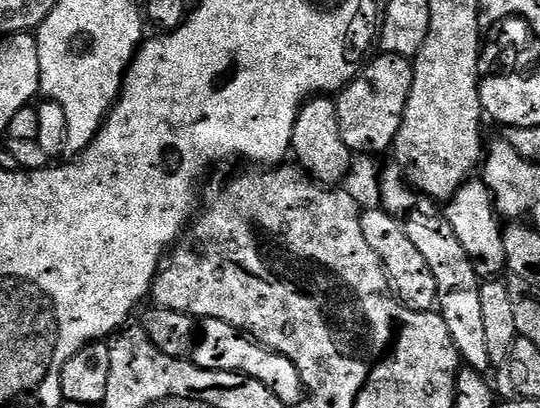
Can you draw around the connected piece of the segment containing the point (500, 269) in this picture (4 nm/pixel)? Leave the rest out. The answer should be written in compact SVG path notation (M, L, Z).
M471 179L464 182L449 201L445 202L444 212L452 231L456 231L456 239L460 239L460 245L469 255L472 267L476 270L479 278L494 279L507 272L506 252L504 251L504 229L498 220L494 194L490 192L485 181Z

